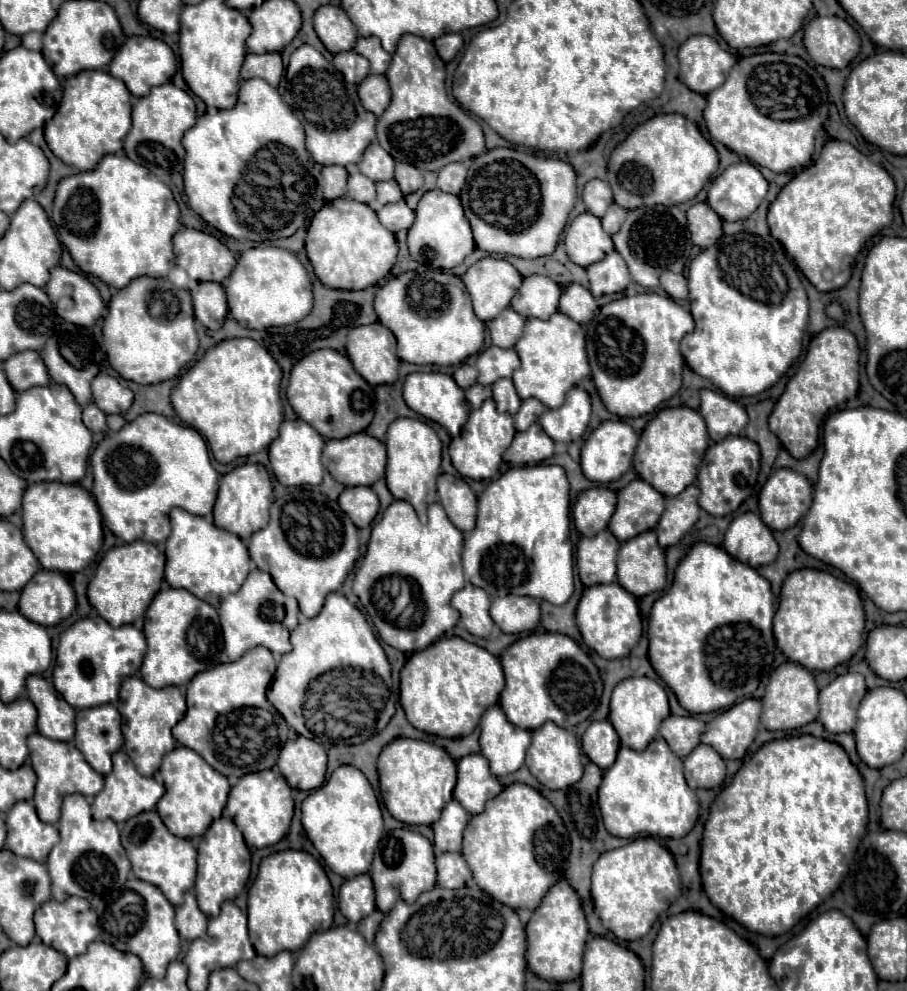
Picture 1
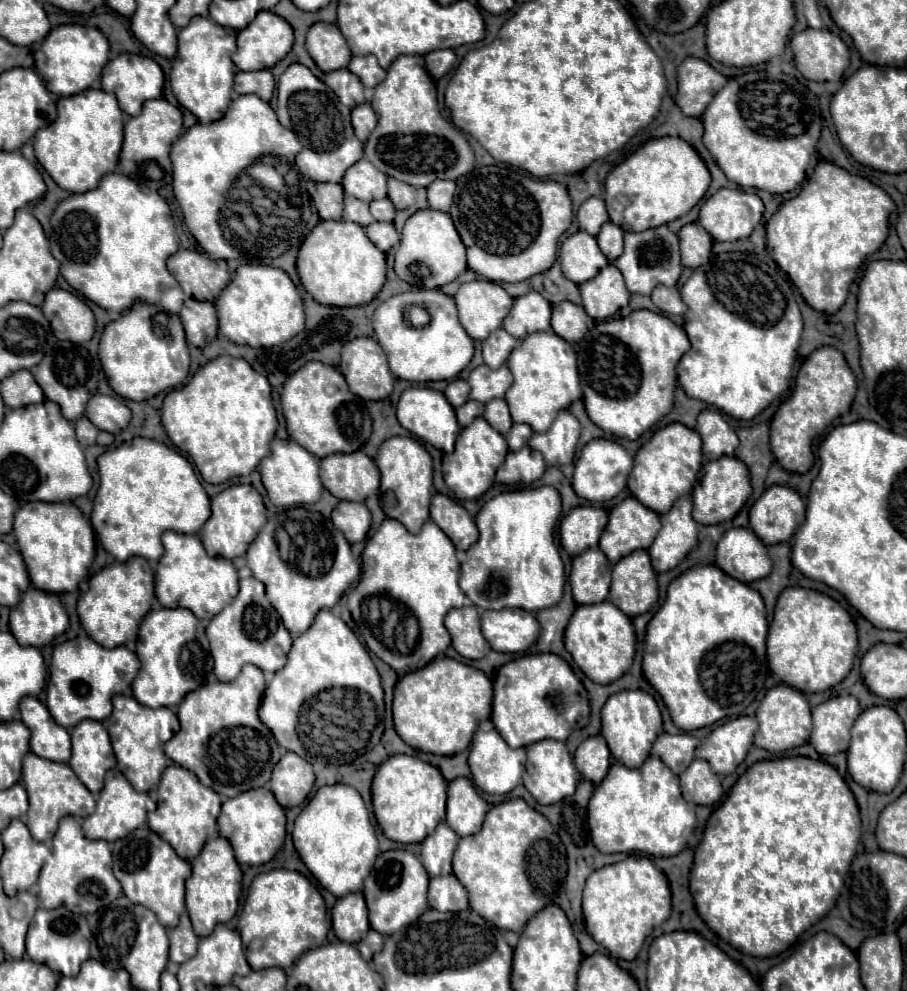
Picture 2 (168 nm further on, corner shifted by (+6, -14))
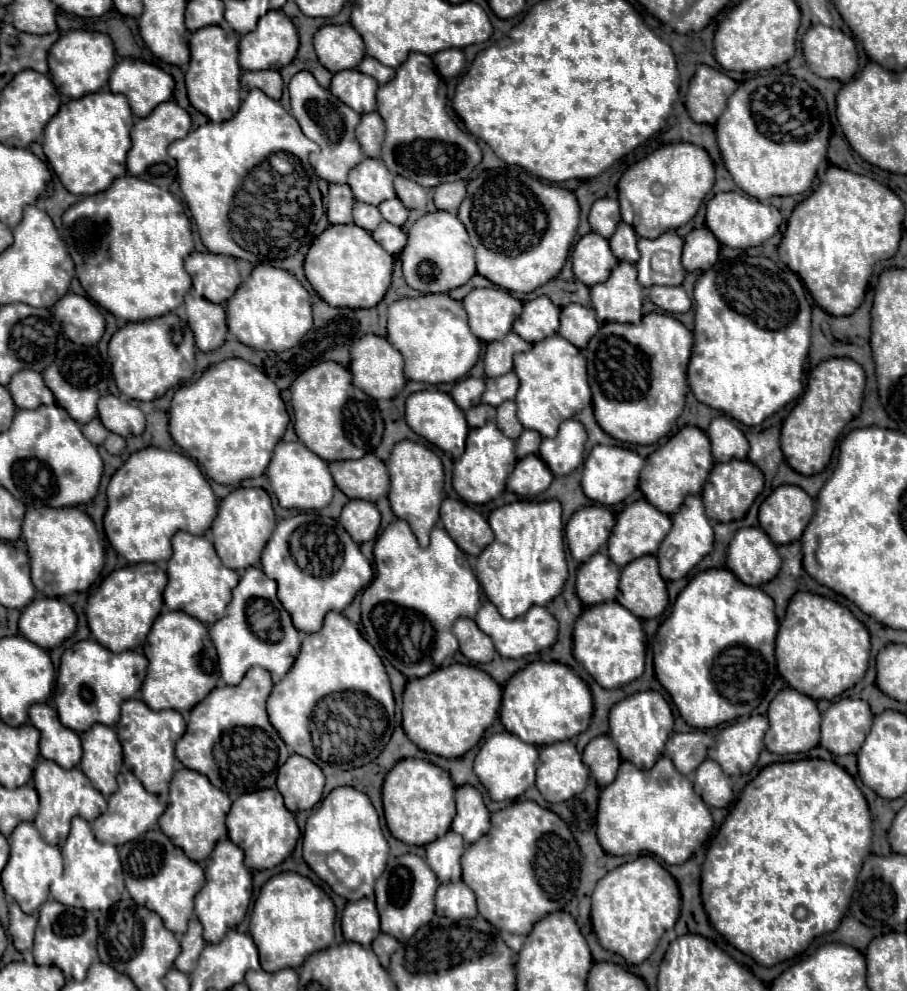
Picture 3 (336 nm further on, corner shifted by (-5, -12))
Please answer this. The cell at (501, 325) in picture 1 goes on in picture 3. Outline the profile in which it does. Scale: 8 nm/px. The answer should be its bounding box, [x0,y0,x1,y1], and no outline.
[484,331,530,377]

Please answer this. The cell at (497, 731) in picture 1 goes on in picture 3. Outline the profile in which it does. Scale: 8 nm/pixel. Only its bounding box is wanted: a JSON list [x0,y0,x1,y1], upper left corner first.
[474,733,538,801]

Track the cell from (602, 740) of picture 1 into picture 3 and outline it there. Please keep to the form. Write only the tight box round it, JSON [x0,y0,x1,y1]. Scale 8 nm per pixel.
[582,735,620,787]

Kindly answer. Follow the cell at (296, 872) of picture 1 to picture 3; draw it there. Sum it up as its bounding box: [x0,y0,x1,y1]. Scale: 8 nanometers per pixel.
[250,871,336,973]

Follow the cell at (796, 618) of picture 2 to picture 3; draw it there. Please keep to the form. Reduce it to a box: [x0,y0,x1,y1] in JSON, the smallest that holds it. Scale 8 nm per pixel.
[776,591,870,699]

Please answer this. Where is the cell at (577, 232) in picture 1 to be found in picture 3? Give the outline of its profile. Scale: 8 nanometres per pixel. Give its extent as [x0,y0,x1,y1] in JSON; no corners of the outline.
[572,233,618,287]

